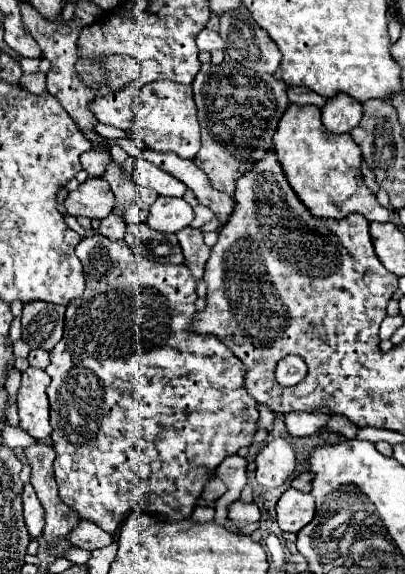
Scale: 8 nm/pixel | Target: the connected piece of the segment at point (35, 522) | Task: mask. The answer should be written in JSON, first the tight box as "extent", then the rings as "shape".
{"extent":[23,483,45,537],"shape":[[[27,483],[23,489],[23,515],[25,515],[25,525],[29,529],[29,535],[39,537],[43,531],[45,519],[43,519],[43,507],[41,507],[31,483]]]}

